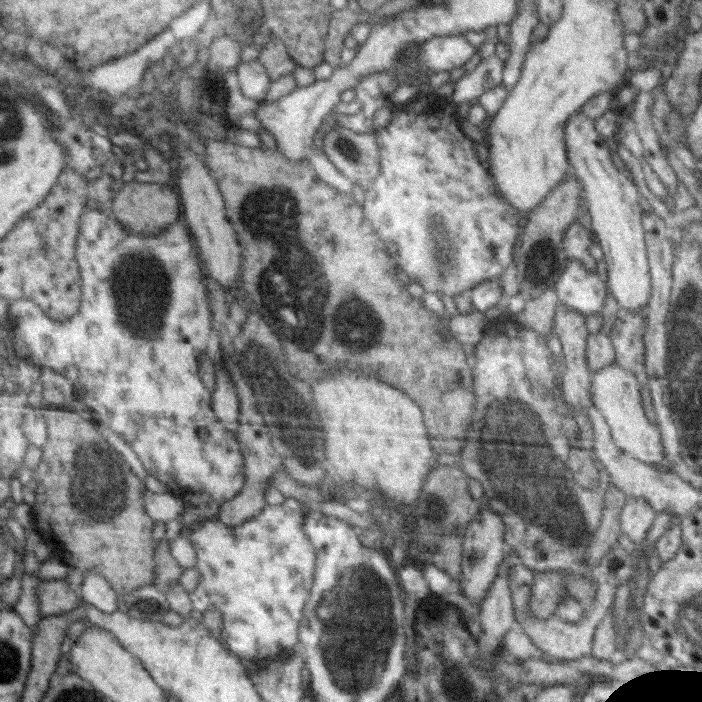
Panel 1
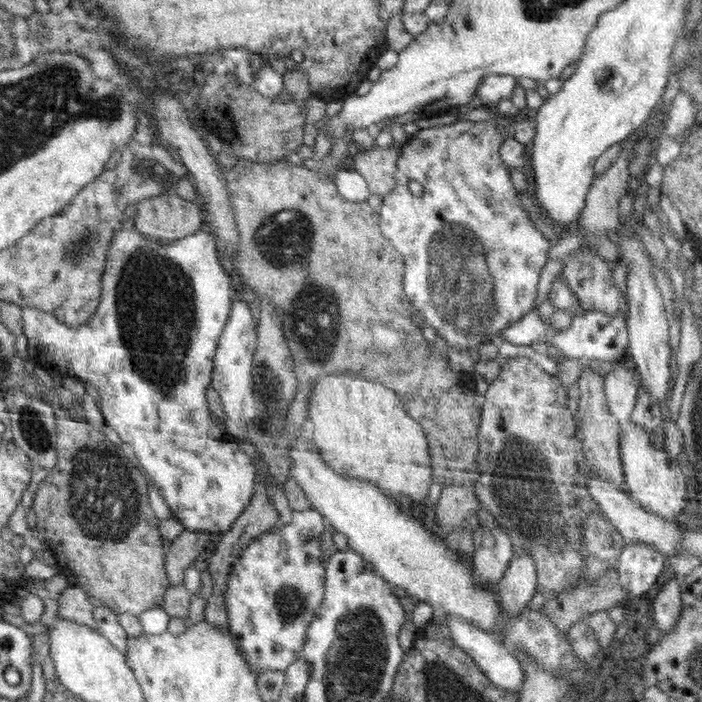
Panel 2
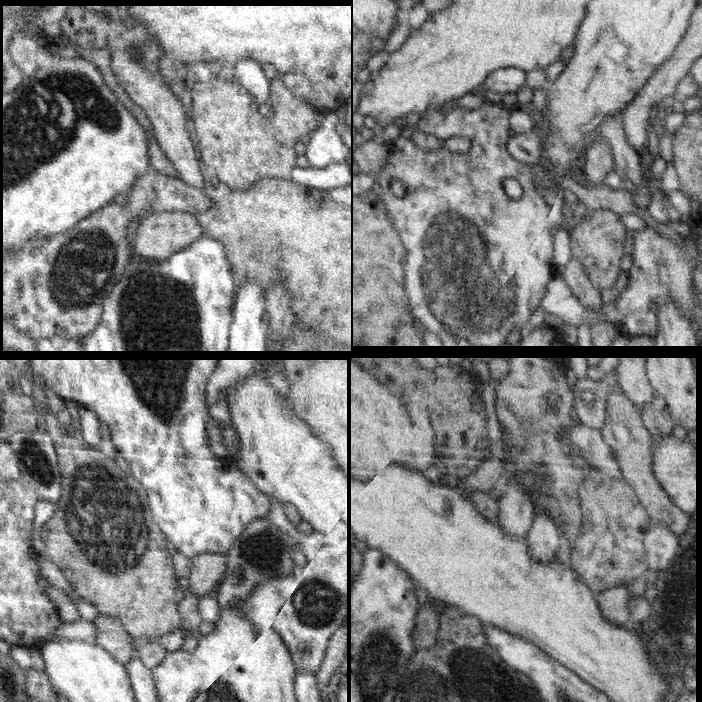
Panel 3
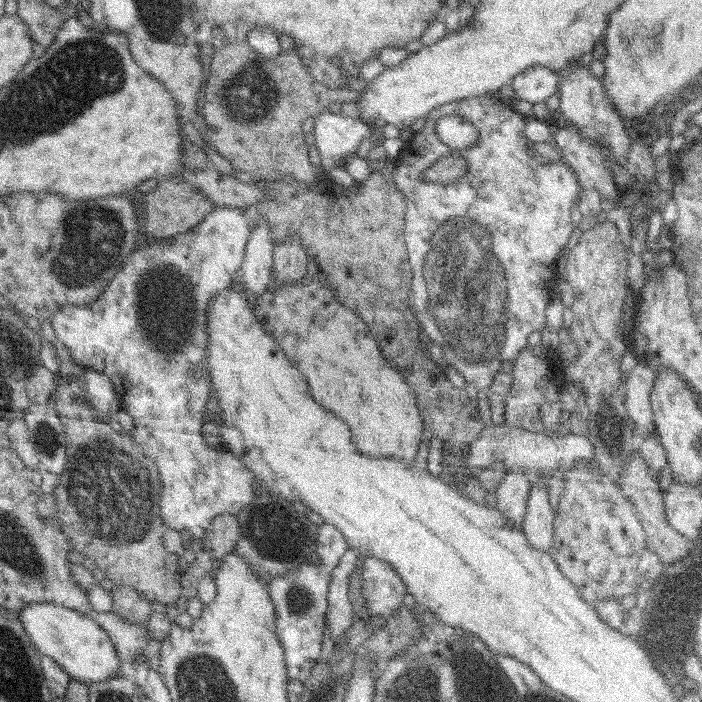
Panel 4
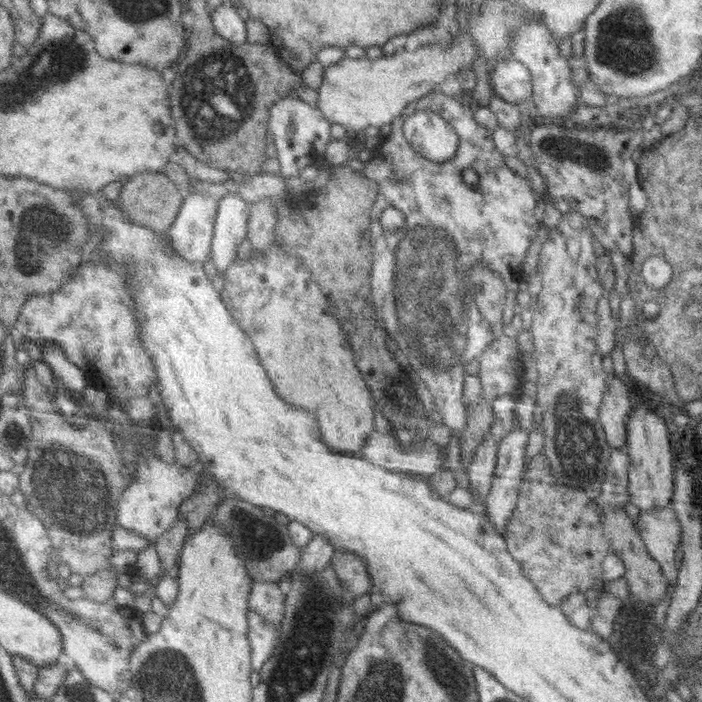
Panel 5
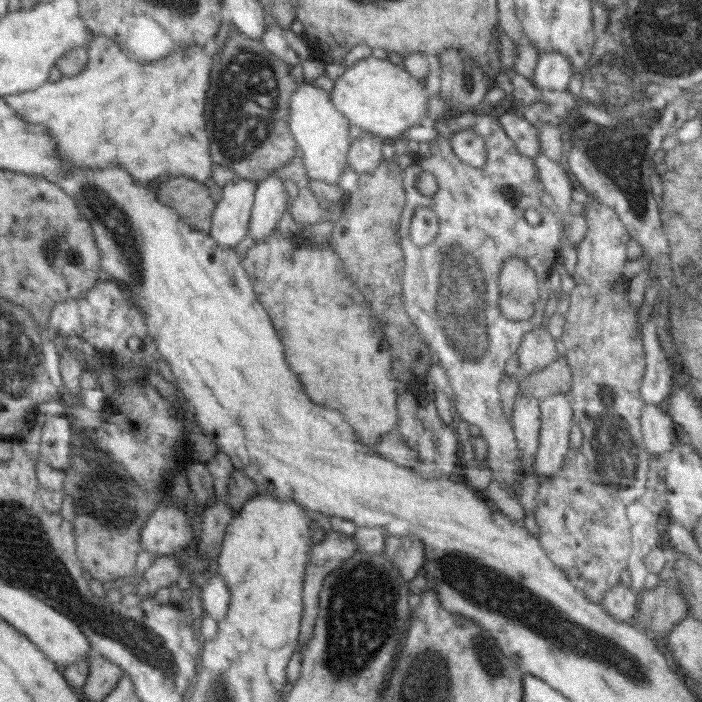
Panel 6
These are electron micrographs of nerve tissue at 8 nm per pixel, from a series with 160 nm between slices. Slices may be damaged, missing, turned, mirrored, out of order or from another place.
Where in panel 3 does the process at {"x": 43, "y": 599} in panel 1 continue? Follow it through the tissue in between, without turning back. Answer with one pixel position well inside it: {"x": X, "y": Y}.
{"x": 112, "y": 635}

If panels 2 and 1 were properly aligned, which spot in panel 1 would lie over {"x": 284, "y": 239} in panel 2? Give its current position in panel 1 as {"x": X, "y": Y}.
{"x": 265, "y": 217}

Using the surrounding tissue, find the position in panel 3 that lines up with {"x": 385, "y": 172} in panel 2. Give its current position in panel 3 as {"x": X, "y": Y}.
{"x": 381, "y": 171}

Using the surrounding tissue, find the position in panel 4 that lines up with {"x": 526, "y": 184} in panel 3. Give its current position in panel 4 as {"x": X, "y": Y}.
{"x": 537, "y": 190}

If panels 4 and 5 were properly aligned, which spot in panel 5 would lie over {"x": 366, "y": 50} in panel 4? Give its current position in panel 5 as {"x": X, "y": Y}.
{"x": 337, "y": 48}

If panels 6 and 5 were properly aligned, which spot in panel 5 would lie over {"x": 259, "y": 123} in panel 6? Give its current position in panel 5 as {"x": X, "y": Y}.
{"x": 229, "y": 119}

